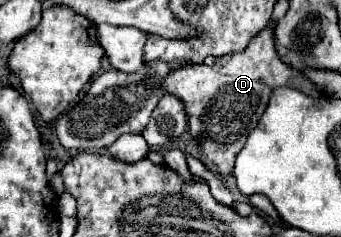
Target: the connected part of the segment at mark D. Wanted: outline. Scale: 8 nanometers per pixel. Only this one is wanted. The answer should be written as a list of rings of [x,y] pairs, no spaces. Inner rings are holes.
[[[273,22],[257,34],[259,36],[253,38],[243,52],[215,58],[213,66],[181,66],[169,72],[163,80],[163,90],[183,102],[191,136],[199,142],[203,156],[215,164],[223,180],[231,176],[235,156],[241,152],[249,132],[259,122],[269,104],[269,96],[277,86],[289,86],[315,98],[323,94],[307,76],[301,76],[301,72],[295,72],[279,60],[273,48]]]

